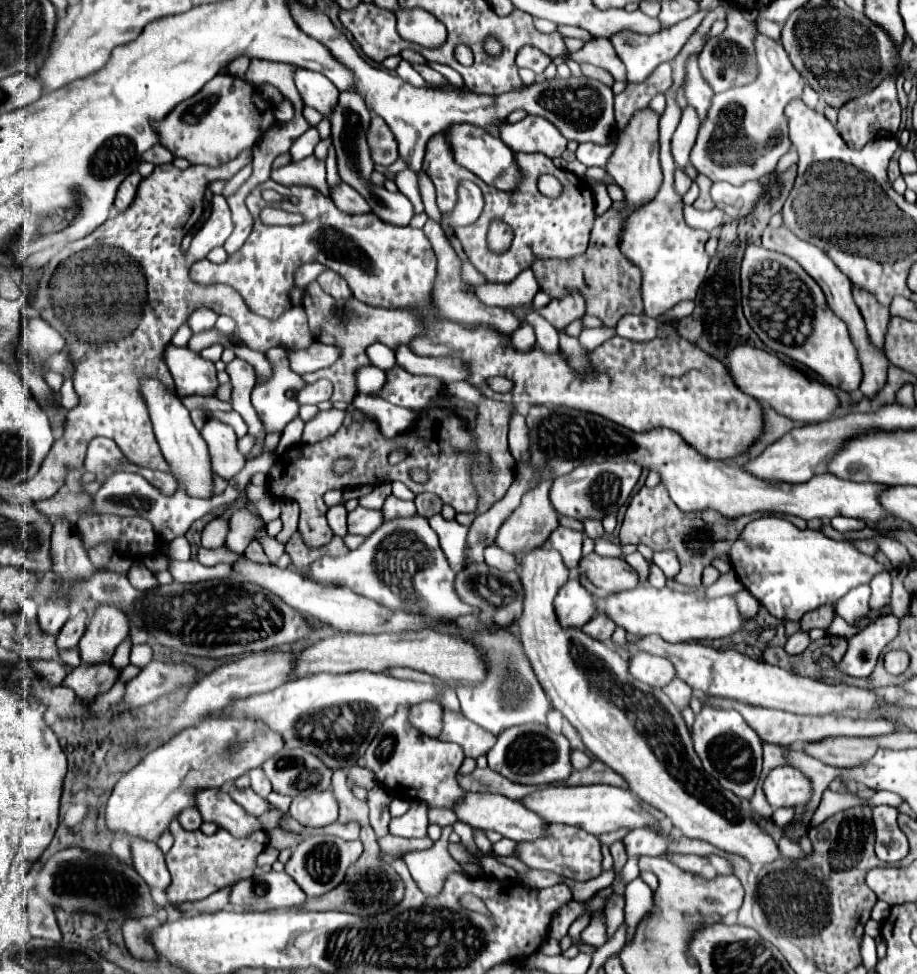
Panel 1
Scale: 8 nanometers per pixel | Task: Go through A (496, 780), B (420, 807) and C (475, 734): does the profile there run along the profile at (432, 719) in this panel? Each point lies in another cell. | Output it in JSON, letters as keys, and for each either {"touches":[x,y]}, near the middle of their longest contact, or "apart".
{"A":"apart","B":"apart","C":{"touches":[442,722]}}

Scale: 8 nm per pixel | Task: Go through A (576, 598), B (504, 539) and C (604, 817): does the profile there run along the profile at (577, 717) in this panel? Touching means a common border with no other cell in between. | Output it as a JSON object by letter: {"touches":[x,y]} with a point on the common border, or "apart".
{"A":{"touches":[555,609]},"B":{"touches":[532,549]},"C":{"touches":[634,793]}}

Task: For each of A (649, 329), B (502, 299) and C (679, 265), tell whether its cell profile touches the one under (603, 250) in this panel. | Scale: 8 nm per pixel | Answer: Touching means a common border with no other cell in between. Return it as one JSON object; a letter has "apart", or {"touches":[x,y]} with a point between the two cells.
{"A":{"touches":[626,314]},"B":{"touches":[535,278]},"C":{"touches":[632,263]}}

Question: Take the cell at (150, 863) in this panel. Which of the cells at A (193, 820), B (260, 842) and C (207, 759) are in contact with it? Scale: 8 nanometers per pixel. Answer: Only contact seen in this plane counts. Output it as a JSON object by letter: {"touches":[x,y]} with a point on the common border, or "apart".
{"A":"apart","B":{"touches":[168,869]},"C":{"touches":[142,837]}}

